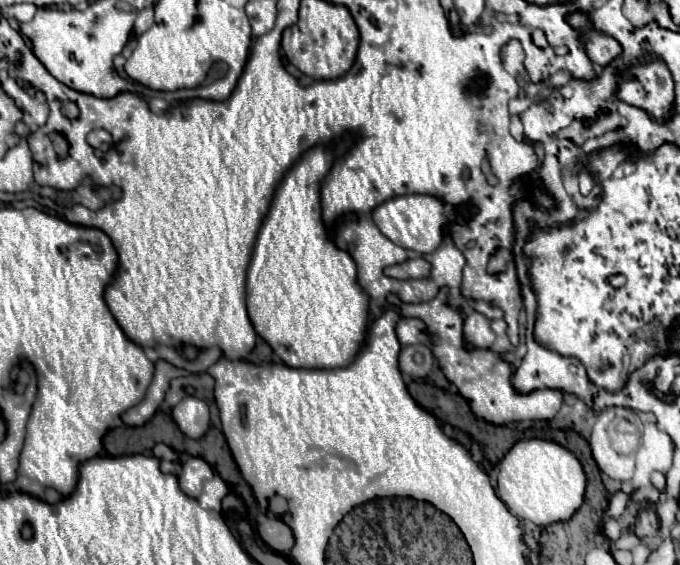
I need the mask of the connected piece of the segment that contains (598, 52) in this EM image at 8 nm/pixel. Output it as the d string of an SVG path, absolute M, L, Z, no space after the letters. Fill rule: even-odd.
M572 12L566 16L566 22L580 34L580 38L584 40L584 48L588 58L598 64L598 66L606 66L610 64L618 54L620 54L620 44L616 44L616 40L612 36L606 36L602 32L598 32L592 24L592 20L584 14L584 12Z

